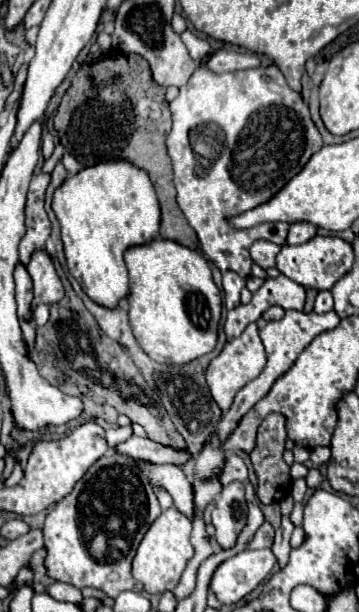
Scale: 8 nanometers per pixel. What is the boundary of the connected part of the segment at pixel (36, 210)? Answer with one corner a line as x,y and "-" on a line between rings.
36,174
30,182
28,202
26,202
26,236
20,242
20,262
28,266
32,252
42,250
48,240
52,226
44,210
44,192
50,182
50,174

